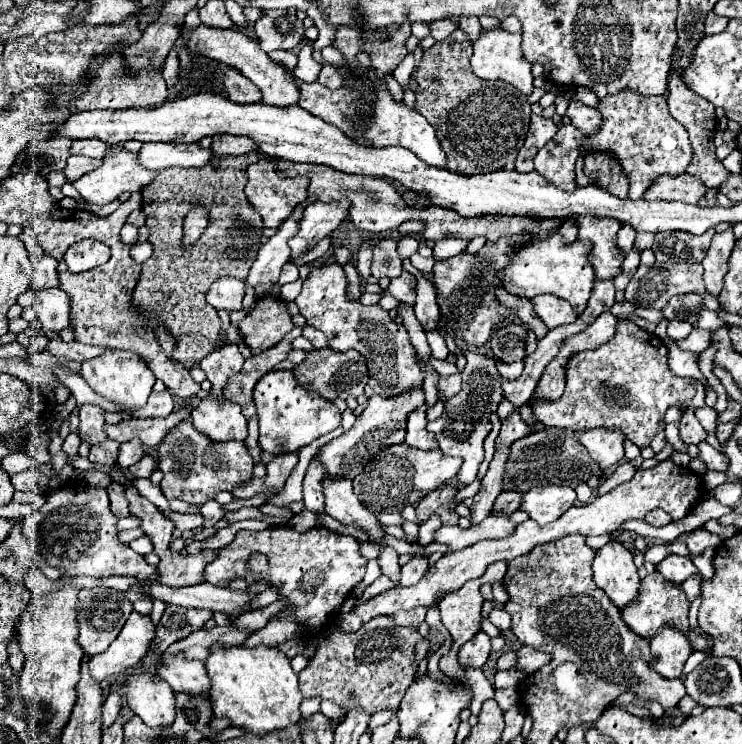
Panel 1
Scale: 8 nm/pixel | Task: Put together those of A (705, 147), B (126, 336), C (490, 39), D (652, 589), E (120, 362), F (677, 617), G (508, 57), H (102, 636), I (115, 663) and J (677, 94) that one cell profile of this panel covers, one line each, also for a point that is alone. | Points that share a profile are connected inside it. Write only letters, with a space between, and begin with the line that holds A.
A J
B
C G
D F
E
H
I

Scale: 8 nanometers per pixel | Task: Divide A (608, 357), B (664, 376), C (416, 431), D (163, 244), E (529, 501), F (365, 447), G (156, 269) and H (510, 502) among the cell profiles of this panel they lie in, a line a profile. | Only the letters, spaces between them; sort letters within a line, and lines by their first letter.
A B
C
D G
E
F
H

